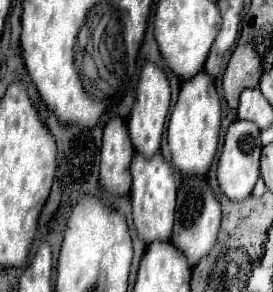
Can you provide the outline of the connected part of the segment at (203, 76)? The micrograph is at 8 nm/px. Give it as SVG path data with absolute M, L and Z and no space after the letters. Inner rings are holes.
M200 71L198 77L192 77L190 81L182 83L182 89L180 89L180 95L170 115L170 125L168 125L168 145L172 153L172 163L180 173L184 175L208 173L214 161L214 155L218 151L220 121L222 121L220 97L216 95L216 87L210 75Z

